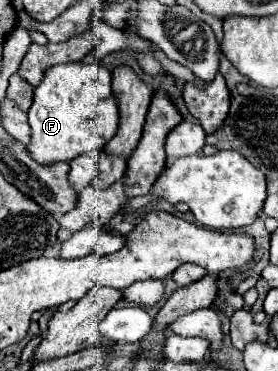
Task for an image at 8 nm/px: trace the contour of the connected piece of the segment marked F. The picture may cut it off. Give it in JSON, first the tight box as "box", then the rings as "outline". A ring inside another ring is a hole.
{"box":[27,63,119,165],"outline":[[[65,63],[47,71],[41,85],[35,87],[33,105],[27,111],[31,143],[27,151],[39,165],[71,161],[83,153],[101,151],[117,131],[119,111],[111,95],[111,73],[99,65]]]}

